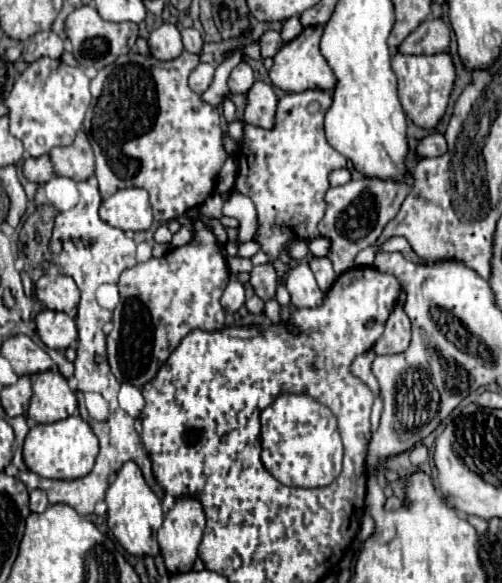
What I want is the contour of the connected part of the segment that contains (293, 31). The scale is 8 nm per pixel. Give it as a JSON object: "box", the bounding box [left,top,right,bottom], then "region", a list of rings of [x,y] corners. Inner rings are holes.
{"box":[281,16,303,42],"region":[[[293,16],[293,18],[289,18],[289,20],[283,24],[281,38],[283,38],[285,42],[291,42],[295,36],[299,36],[299,32],[301,32],[301,30],[303,30],[303,26],[301,26],[299,18],[297,18],[297,16]]]}

